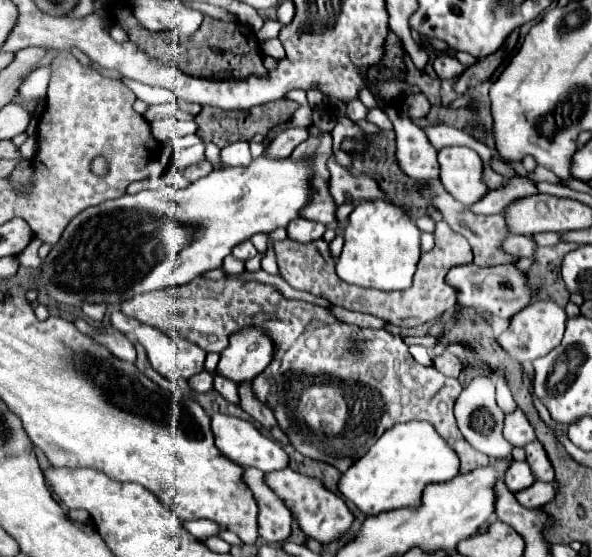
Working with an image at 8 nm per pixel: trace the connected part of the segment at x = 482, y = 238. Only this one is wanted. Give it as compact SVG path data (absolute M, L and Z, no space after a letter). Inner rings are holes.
M427 182L427 190L423 190L423 196L429 198L441 212L443 212L443 220L453 228L453 232L461 234L467 238L467 242L471 244L473 248L473 256L475 256L475 264L477 266L497 266L497 264L513 264L517 262L519 258L517 256L511 256L511 254L505 254L501 250L503 246L503 240L509 236L509 228L505 224L505 218L503 216L477 216L473 214L469 208L465 208L463 204L457 204L457 200L453 200L449 196L449 192L445 192L443 184L441 182Z

